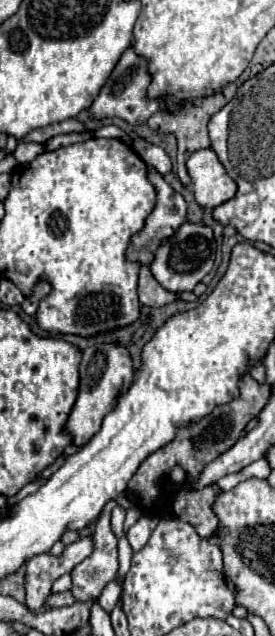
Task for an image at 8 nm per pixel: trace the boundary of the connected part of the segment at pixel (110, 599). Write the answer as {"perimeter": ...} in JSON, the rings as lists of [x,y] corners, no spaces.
{"perimeter":[[[116,580],[116,582],[108,584],[108,588],[104,588],[104,592],[102,592],[102,596],[98,598],[98,602],[102,604],[102,608],[104,608],[106,612],[112,612],[112,608],[114,608],[116,602],[118,602],[118,598],[120,598],[120,582]]]}

